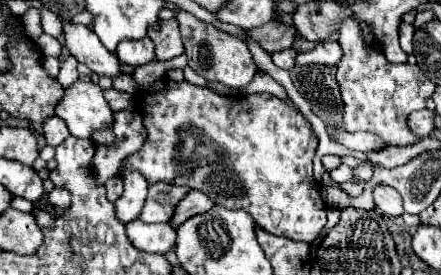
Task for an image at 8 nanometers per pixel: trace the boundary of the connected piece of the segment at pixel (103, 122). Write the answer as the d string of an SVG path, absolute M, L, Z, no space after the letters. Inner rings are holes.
M78 80L70 86L62 102L58 102L56 114L76 138L92 138L96 130L114 126L114 112L104 100L100 86L94 82Z

